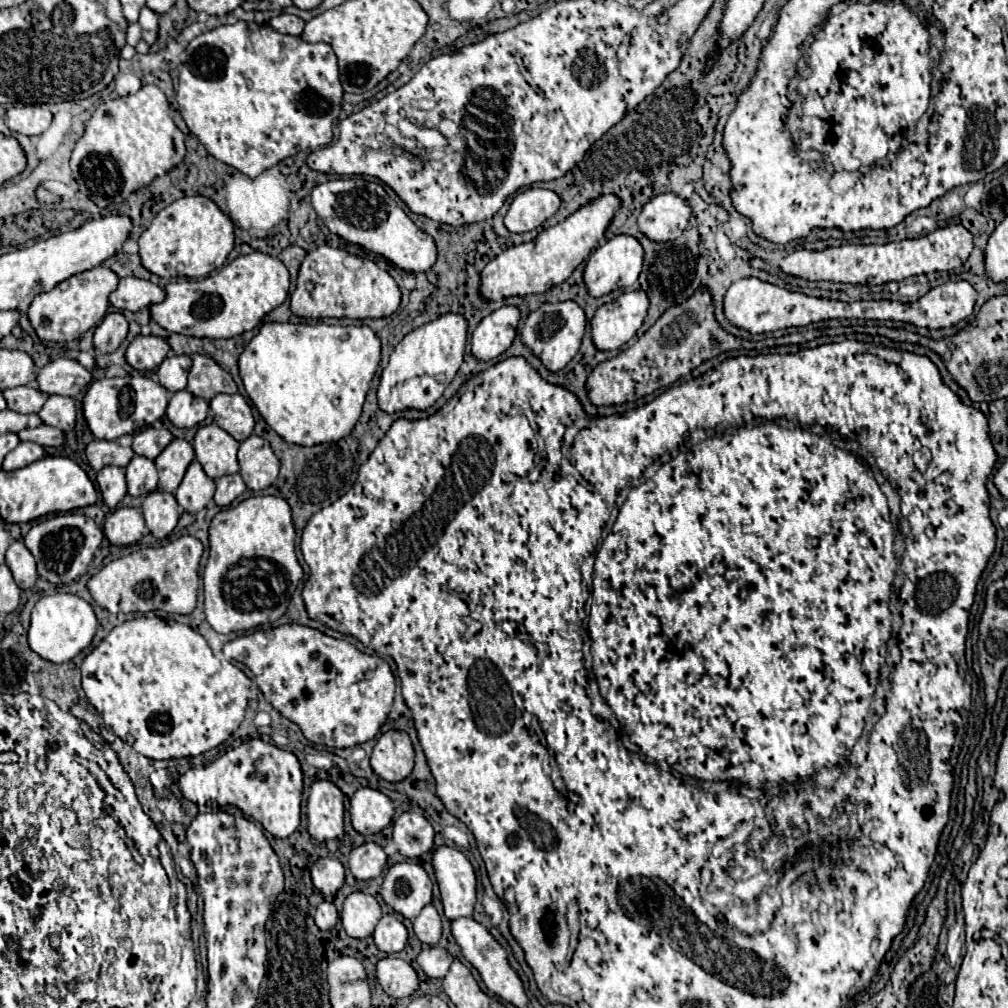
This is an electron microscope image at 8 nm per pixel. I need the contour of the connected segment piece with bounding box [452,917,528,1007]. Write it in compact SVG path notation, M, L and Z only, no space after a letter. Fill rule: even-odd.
M460 917L460 919L454 919L454 921L452 921L452 935L454 935L456 943L460 945L464 959L480 973L484 985L486 985L494 995L498 995L502 1001L512 1003L514 1007L524 1007L524 1005L528 1003L528 997L526 997L526 993L524 993L524 987L522 987L520 977L518 977L516 971L508 965L508 959L506 959L504 949L502 949L500 943L488 933L486 927L482 927L480 923L476 923L472 917Z

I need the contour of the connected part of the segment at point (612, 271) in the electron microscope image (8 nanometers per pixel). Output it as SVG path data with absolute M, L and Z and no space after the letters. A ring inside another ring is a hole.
M618 235L616 239L606 241L606 245L598 247L590 259L586 261L586 269L584 269L584 285L588 289L588 295L592 297L602 297L610 291L622 289L622 287L630 287L632 283L636 283L640 271L642 271L642 257L644 251L640 247L640 243L628 235Z

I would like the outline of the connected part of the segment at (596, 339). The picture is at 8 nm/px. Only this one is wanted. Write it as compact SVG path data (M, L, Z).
M644 291L622 293L616 301L604 303L590 321L590 337L598 351L620 349L642 327L648 309Z

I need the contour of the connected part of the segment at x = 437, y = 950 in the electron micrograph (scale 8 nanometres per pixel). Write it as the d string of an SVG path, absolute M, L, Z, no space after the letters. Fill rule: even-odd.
M424 947L418 957L416 963L422 967L422 971L432 977L432 979L442 979L448 973L450 967L450 953L444 947Z

